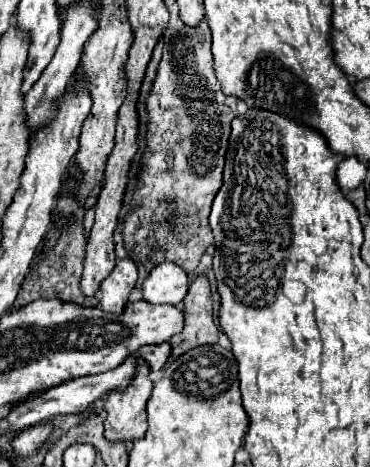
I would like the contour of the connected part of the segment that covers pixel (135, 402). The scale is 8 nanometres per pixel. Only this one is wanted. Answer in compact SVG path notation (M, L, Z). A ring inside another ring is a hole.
M144 361L136 363L136 377L128 389L110 393L104 401L104 437L108 441L136 441L146 433L146 403L152 391L150 369Z

